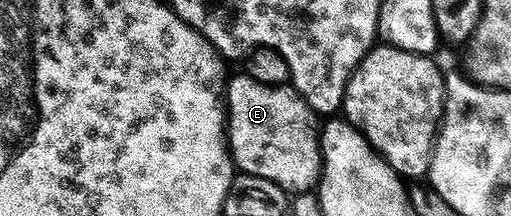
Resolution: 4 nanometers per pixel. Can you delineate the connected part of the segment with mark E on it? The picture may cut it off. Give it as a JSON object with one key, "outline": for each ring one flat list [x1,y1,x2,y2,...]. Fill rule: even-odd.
{"outline":[[245,73,232,74,225,88,225,114,231,157,242,174,265,177,265,181,273,181,288,193,310,191,318,184,323,170,323,151,319,147,321,123,294,86,261,85]]}

